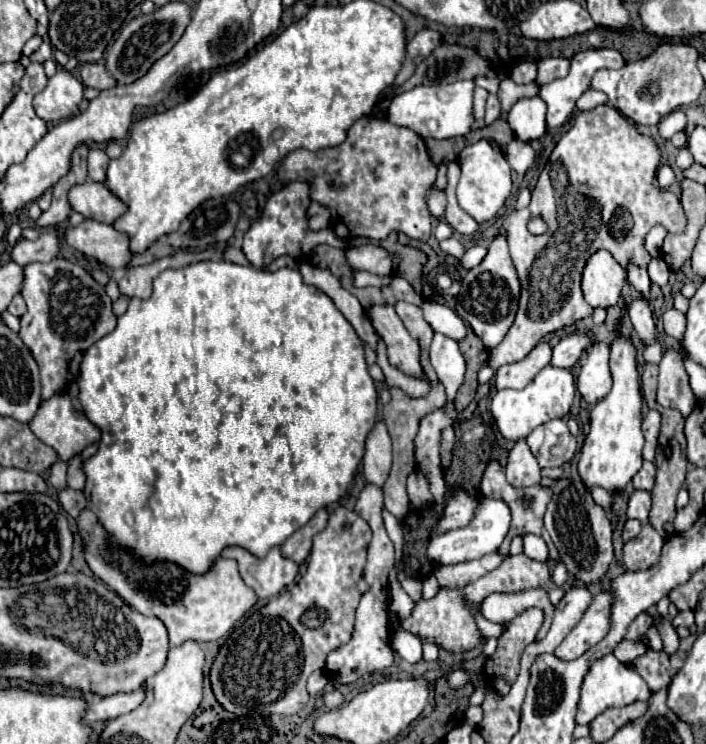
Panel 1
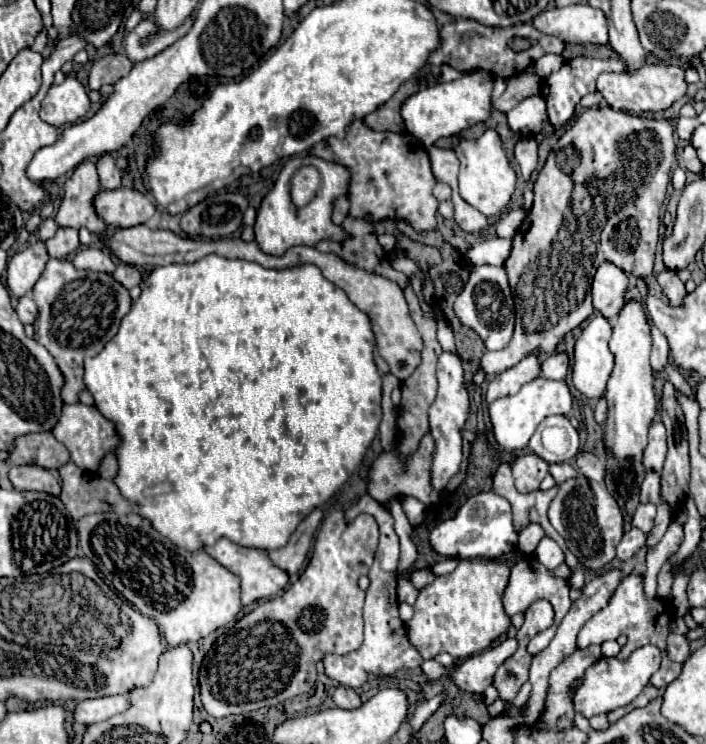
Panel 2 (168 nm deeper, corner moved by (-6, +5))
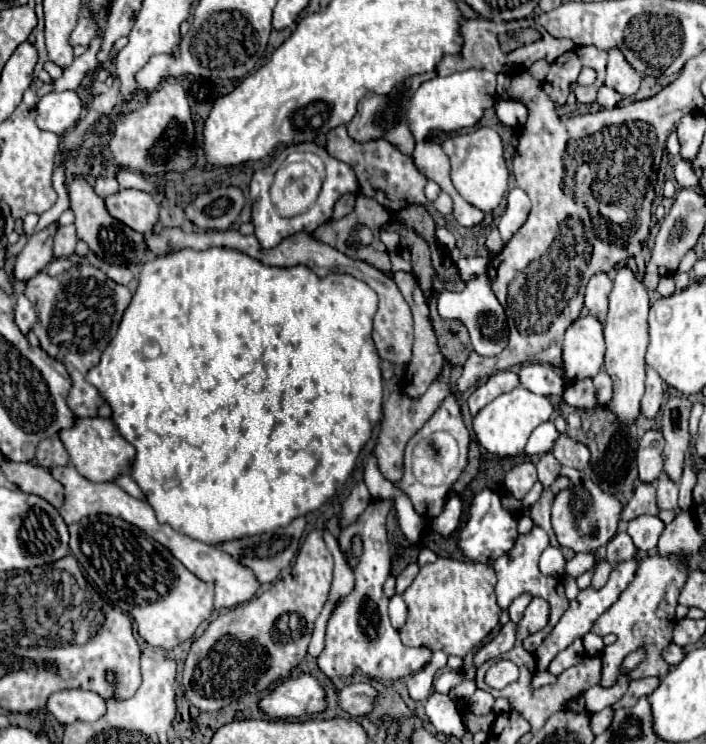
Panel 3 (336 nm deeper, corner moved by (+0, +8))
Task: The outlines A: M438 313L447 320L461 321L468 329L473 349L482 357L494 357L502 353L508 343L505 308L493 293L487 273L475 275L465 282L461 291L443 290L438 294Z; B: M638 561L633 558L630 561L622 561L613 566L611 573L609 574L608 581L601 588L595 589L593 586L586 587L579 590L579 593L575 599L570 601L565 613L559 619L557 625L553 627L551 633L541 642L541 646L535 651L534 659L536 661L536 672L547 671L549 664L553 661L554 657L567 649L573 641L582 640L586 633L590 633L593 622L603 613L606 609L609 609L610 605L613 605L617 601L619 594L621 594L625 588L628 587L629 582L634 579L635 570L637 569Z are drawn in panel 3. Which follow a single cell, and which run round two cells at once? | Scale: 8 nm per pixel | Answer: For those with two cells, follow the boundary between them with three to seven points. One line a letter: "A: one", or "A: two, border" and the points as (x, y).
A: one
B: one

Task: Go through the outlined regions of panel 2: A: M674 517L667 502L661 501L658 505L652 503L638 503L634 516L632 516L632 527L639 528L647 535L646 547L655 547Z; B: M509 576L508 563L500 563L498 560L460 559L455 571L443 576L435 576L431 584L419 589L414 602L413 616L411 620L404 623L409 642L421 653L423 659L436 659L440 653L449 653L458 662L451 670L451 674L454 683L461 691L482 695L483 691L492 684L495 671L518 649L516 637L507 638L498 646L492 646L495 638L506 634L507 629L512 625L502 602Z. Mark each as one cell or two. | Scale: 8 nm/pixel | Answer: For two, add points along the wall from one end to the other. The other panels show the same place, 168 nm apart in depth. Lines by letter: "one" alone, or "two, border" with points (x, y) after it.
A: two, border (656, 505), (653, 527), (649, 535)
B: two, border (491, 646), (469, 655), (458, 663)

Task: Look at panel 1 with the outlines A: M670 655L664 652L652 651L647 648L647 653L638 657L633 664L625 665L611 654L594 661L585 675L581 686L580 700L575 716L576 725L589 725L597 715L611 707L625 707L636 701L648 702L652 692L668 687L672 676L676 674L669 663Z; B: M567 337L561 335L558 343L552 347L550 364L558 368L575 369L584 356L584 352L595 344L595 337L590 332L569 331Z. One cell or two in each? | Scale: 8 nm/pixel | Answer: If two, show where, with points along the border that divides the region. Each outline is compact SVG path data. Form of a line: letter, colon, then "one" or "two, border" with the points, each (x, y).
A: two, border (630, 667), (646, 682), (652, 691)
B: one

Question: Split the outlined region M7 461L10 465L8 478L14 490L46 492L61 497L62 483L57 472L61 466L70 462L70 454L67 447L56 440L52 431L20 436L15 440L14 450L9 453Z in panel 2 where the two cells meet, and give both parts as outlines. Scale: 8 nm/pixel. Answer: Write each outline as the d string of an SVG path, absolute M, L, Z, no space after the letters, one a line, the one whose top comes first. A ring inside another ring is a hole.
M49 431L17 438L7 461L9 465L35 465L58 472L61 466L70 462L70 454Z
M10 465L9 481L14 490L46 492L61 497L62 483L57 472L35 465Z

